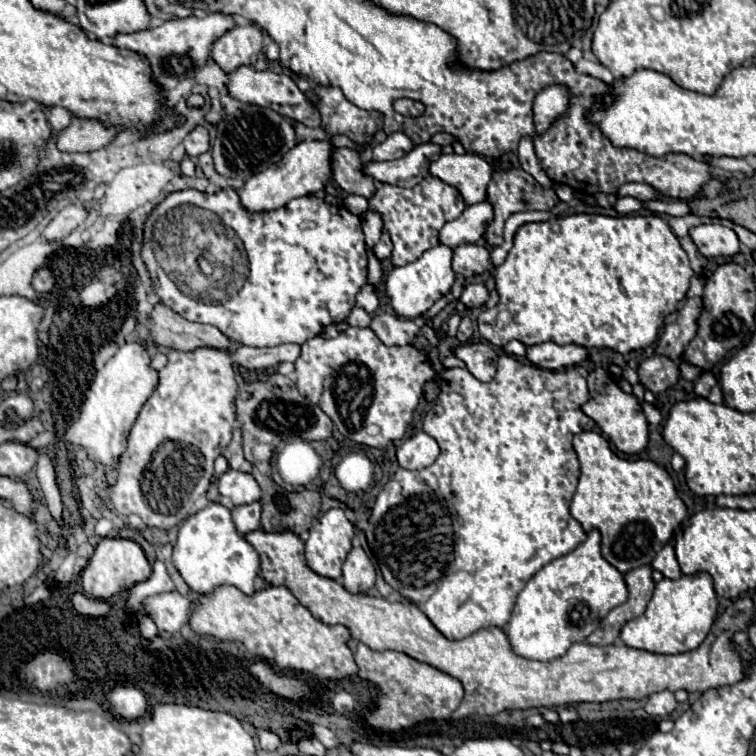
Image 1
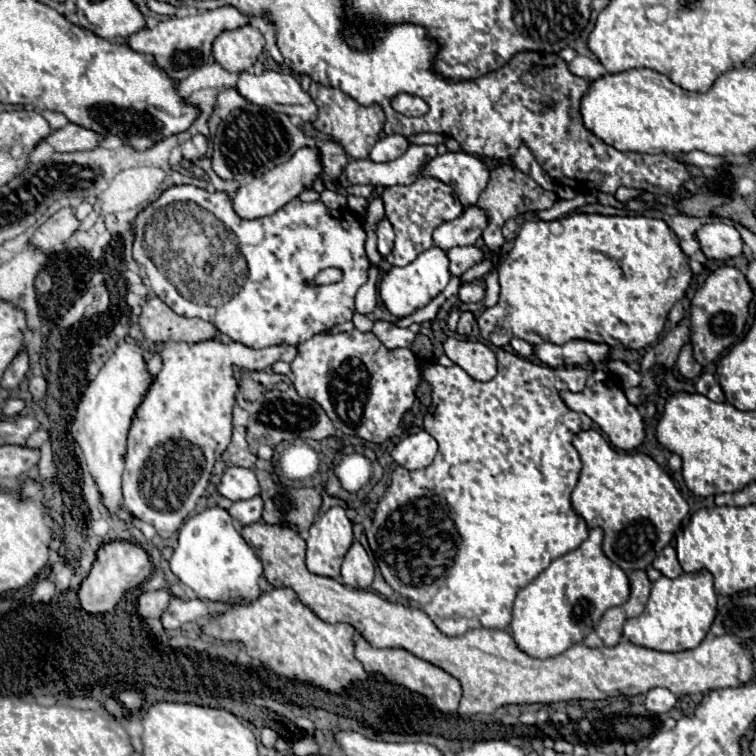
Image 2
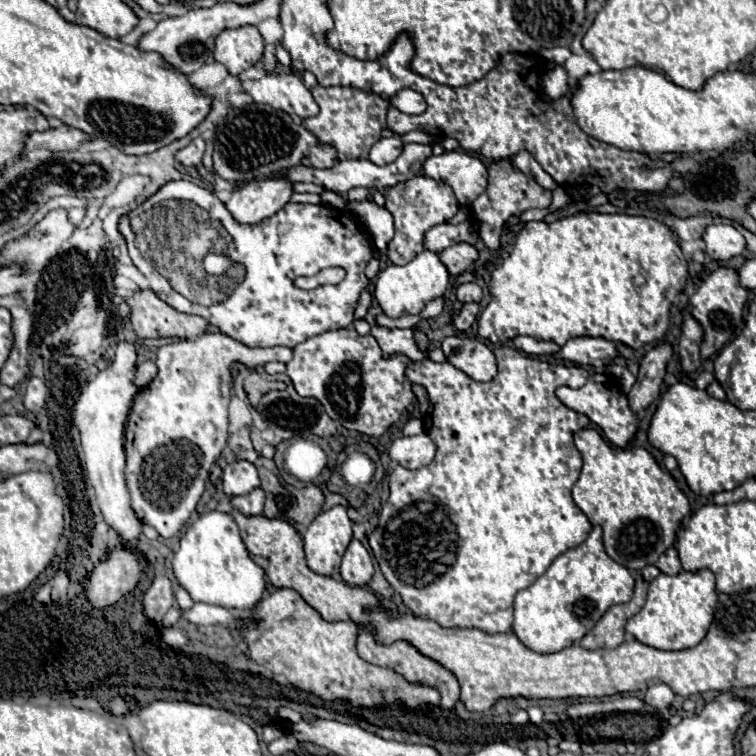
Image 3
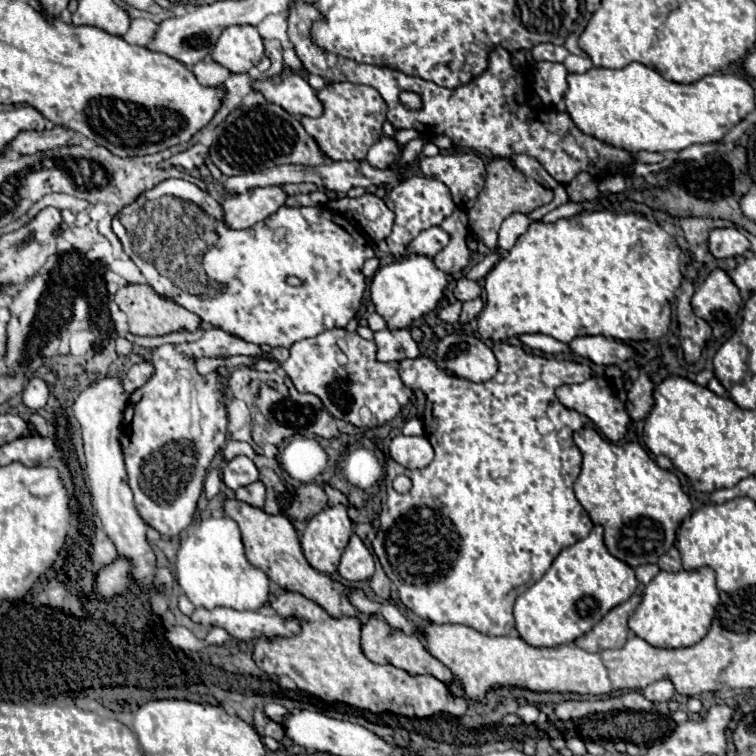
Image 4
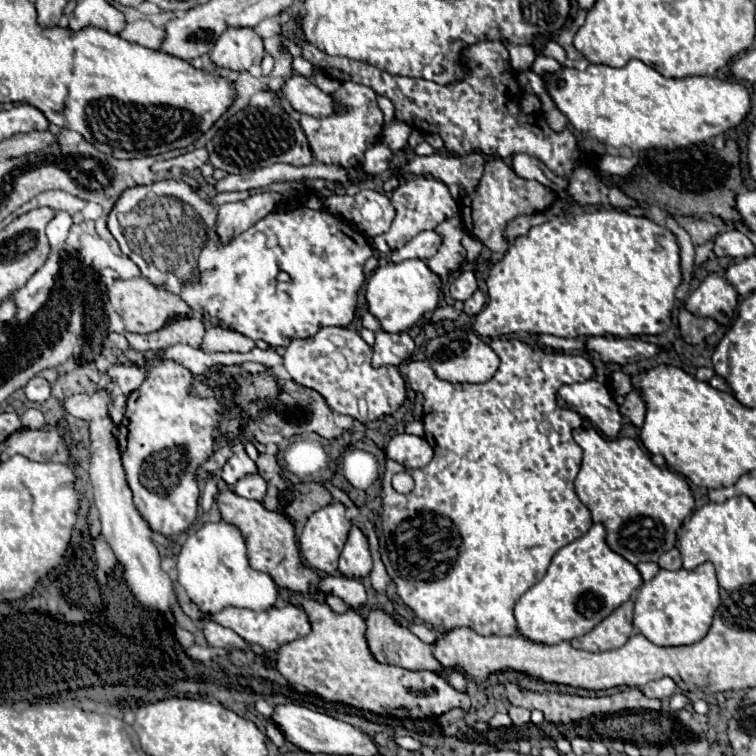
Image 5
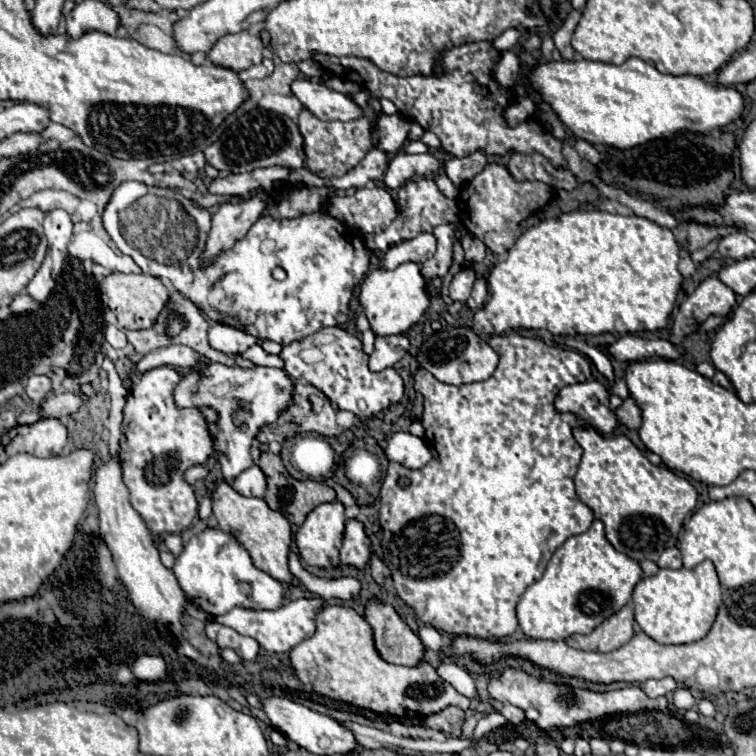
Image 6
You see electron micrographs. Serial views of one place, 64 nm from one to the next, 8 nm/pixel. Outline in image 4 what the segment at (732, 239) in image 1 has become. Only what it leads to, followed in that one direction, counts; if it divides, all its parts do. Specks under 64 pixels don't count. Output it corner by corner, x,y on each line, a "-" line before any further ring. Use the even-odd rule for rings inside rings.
734,226
732,228
714,228
708,234
708,250
710,250
710,254
714,254
714,258
742,256
748,248
750,248
750,242

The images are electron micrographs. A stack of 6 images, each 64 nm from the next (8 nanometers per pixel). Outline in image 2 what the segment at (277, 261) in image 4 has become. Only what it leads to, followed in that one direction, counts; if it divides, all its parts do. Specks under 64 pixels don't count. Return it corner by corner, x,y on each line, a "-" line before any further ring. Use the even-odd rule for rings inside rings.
174,186
166,190
154,206
146,208
146,212
160,212
164,208
172,208
172,204
184,204
184,200
192,200
194,204
200,204
200,208
208,208
208,212
212,212
218,220
226,224
226,228
230,228
238,236
240,250
248,262
248,278
238,294
224,296
224,304
196,304
186,300
176,290
176,286
170,284
170,280
152,264
144,244
134,242
134,260
146,268
152,292
176,314
208,320
222,334
250,348
266,348
276,344
298,346
314,334
330,330
334,324
352,320
354,296
358,288
368,280
370,266
364,252
366,232
354,212
328,210
320,200
302,202
294,198
272,216
244,220
236,216
236,210
232,208
232,198
228,194
210,194
196,186
-
326,268
338,268
342,272
342,280
334,284
322,284
318,286
318,290
312,290
308,282

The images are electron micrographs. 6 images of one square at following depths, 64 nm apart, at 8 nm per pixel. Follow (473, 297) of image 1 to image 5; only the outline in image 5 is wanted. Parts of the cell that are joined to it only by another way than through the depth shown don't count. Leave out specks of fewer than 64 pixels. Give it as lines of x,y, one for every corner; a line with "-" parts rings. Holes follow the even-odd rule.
466,270
462,272
450,286
450,294
454,300
468,300
474,292
478,290
478,284
476,284
476,276
472,270

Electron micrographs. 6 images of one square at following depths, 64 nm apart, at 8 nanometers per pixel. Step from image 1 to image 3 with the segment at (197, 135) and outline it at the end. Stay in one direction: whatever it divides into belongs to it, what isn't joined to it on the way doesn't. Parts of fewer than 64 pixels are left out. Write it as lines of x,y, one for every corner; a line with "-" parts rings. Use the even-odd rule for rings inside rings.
194,138
186,148
178,150
176,158
178,158
184,166
196,166
196,164
202,162
204,150
206,150
206,142
204,142
202,138

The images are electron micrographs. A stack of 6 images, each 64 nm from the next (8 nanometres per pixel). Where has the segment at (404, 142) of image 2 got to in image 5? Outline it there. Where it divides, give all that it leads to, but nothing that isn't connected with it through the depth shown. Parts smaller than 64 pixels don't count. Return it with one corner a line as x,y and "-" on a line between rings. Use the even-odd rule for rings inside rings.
378,142
378,144
374,144
372,148
368,148
366,158
364,158
364,162
362,162
362,168
364,168
368,174
380,176
384,170
388,170
392,156
394,156
394,152
390,150
390,146
384,144
384,142

